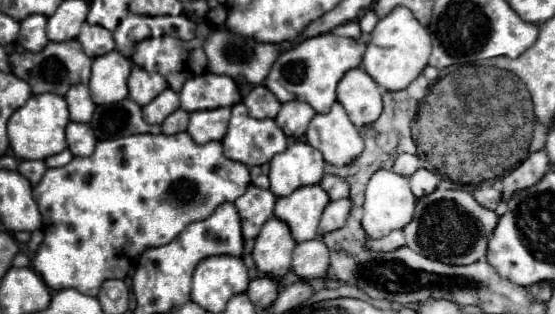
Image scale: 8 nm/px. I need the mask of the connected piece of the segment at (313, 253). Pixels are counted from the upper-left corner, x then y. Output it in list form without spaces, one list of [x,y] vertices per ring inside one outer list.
[[[321,240],[299,242],[293,250],[293,266],[291,270],[301,280],[323,278],[329,268],[329,250]]]

